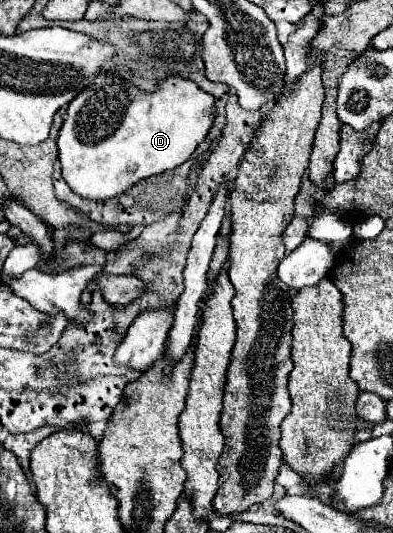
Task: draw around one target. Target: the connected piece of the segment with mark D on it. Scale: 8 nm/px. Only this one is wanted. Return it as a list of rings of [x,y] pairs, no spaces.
[[[167,76],[153,94],[145,94],[131,84],[103,84],[97,88],[95,86],[85,88],[69,104],[57,140],[63,180],[75,194],[83,198],[89,200],[115,198],[143,178],[181,166],[205,140],[207,132],[213,126],[213,118],[215,118],[213,96],[197,88],[195,82],[179,76]]]

